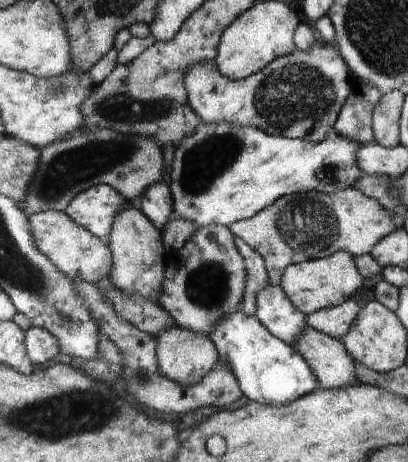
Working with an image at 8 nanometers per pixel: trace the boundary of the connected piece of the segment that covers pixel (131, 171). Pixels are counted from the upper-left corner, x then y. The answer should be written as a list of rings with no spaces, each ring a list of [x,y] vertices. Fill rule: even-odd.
[[[115,128],[98,129],[95,134],[83,132],[41,148],[38,170],[19,206],[27,215],[48,210],[64,211],[75,196],[97,185],[112,186],[123,198],[136,203],[149,186],[163,181],[163,172],[163,151],[155,138],[119,132]]]

